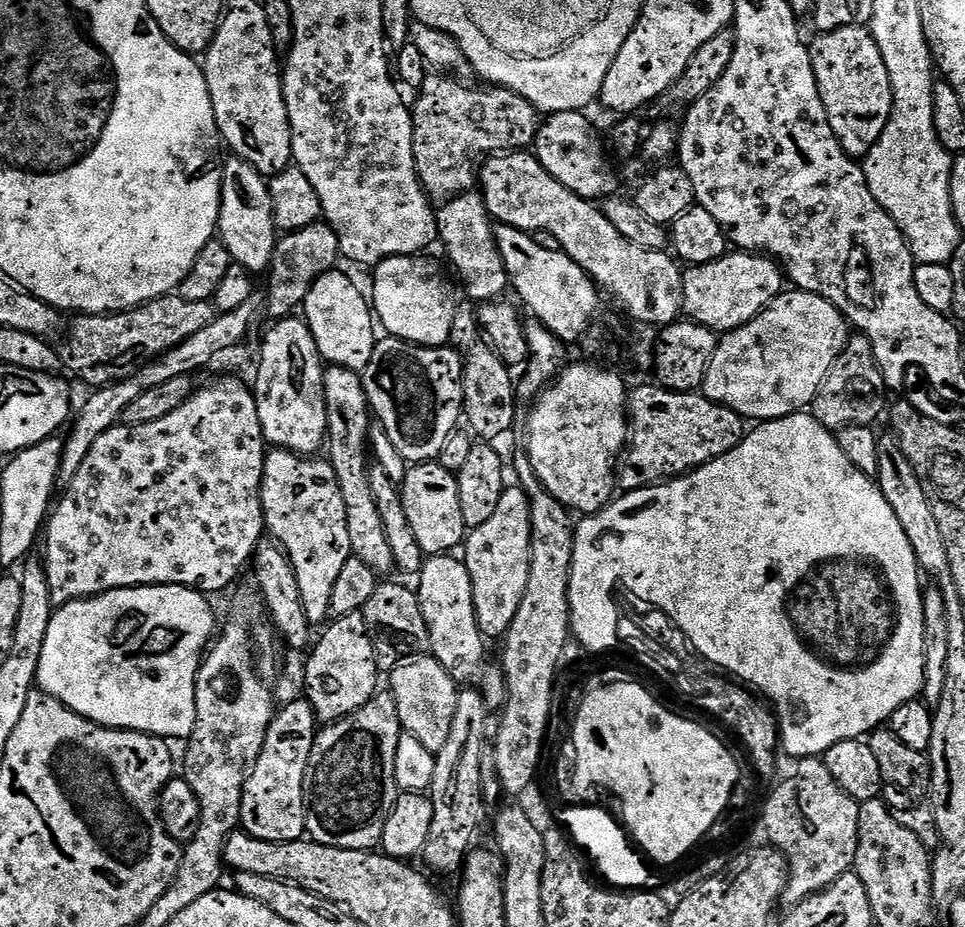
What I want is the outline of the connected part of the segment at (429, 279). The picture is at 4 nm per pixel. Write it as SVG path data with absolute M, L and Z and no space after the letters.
M427 255L395 256L386 258L380 264L375 265L372 276L372 292L370 290L370 304L374 309L375 319L379 327L387 335L397 336L411 344L421 344L423 348L443 348L450 341L450 326L454 322L457 297L452 297L440 268L432 260L427 260Z

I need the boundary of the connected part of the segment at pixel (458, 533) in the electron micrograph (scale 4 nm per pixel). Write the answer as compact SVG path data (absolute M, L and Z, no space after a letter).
M425 462L423 464L413 464L411 467L407 469L405 474L405 478L398 484L398 489L400 493L400 502L402 504L402 510L406 518L408 519L408 525L410 526L410 530L414 530L414 538L418 538L418 546L425 554L429 557L434 556L443 556L445 554L451 553L456 548L459 549L461 545L463 545L466 539L466 529L464 523L462 522L462 508L460 503L458 502L458 482L456 481L456 473L455 472L447 472L445 468L439 462Z

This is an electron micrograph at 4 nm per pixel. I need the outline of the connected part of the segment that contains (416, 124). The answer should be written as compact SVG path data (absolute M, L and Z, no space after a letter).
M429 74L418 89L416 105L410 108L416 176L436 202L453 200L469 191L477 183L478 161L485 154L531 149L542 123L534 105L509 88L492 86L483 92L464 84L448 74Z

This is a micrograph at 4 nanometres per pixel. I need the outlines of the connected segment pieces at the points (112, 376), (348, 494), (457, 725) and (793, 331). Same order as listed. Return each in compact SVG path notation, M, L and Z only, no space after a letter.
M179 294L151 300L128 312L107 312L104 316L76 314L66 328L68 356L66 352L62 364L92 384L93 389L103 388L105 384L115 384L117 380L133 376L144 364L186 342L204 326L210 326L217 315L212 300L190 302Z
M340 365L325 367L324 401L328 423L326 459L338 478L338 490L342 490L342 506L346 508L346 530L350 533L353 557L366 562L366 566L378 574L391 573L396 563L390 554L390 542L386 542L386 530L382 526L377 503L374 502L372 487L368 484L370 460L366 453L370 448L369 428L374 420L370 415L361 373Z
M468 686L457 691L454 722L450 722L450 738L446 738L446 746L442 746L442 750L436 753L430 789L434 820L430 822L430 832L426 834L422 853L422 860L436 872L459 873L464 866L464 857L473 851L472 839L484 816L484 802L480 798L480 765L486 754L484 727L488 724L488 717L490 711L475 687Z
M785 290L749 324L719 337L702 394L752 422L777 420L807 409L849 335L849 321L826 298Z

